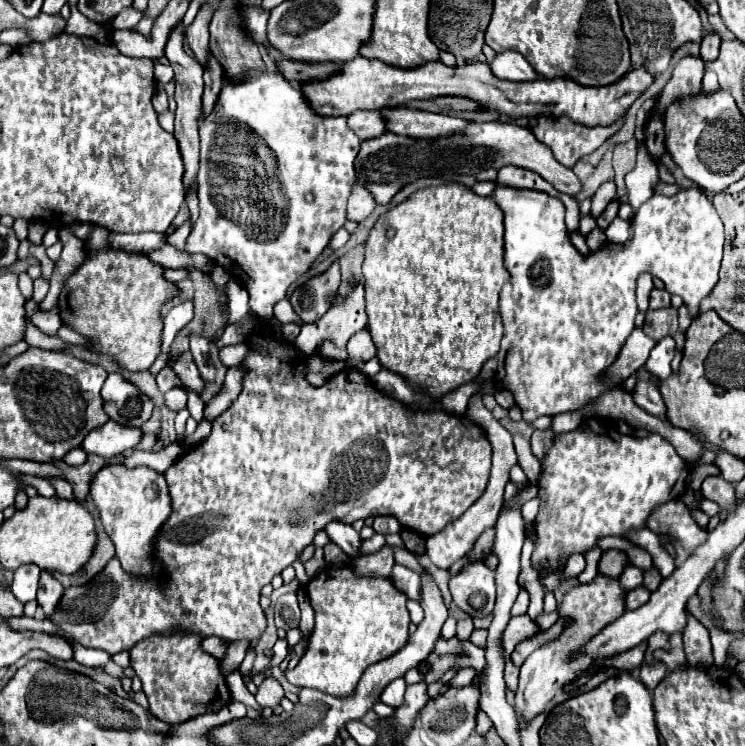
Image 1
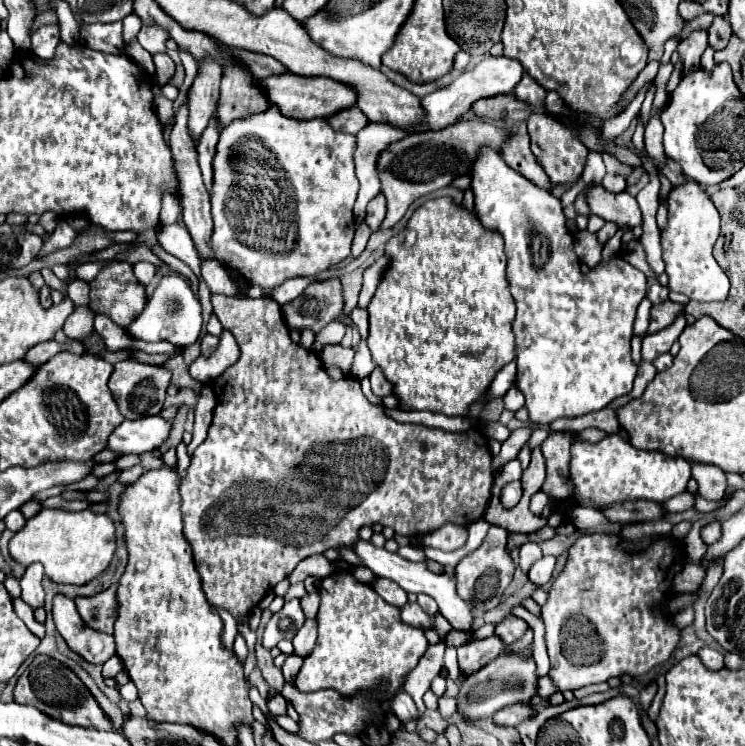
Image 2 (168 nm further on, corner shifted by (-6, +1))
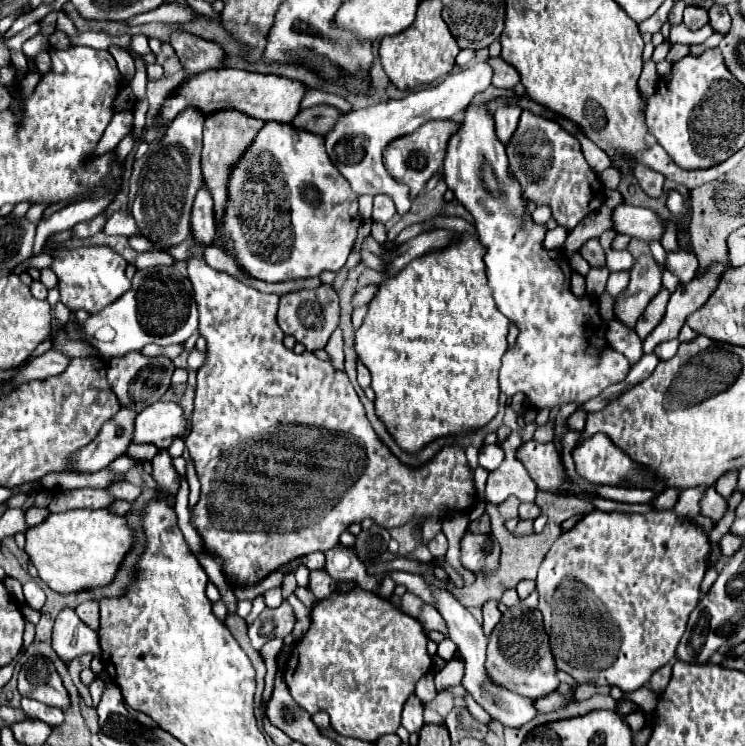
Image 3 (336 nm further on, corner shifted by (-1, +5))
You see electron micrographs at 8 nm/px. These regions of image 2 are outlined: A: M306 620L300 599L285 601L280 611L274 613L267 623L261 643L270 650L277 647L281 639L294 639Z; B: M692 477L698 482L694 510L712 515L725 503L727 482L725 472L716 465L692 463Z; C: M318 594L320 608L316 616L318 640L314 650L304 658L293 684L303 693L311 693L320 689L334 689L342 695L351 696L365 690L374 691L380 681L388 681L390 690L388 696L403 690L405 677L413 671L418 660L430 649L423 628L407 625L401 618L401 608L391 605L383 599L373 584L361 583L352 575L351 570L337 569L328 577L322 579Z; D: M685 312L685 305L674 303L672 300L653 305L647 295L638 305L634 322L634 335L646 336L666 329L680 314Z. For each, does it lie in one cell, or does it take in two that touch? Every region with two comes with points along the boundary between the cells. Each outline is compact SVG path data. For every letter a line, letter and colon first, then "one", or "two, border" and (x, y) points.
A: one
B: two, border (696, 494), (715, 501), (724, 498)
C: one
D: two, border (653, 305), (650, 308), (647, 333)

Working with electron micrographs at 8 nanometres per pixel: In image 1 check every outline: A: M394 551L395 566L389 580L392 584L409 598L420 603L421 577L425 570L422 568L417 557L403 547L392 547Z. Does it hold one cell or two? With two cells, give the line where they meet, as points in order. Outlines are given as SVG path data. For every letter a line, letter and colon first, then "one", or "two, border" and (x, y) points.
A: two, border (395, 564), (400, 563), (408, 567), (420, 577)

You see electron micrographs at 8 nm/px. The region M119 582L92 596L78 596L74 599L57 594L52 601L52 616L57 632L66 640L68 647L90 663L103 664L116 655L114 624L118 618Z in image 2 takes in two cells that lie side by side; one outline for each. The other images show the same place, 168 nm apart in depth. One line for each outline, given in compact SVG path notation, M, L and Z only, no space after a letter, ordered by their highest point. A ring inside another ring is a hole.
M116 582L101 593L92 596L78 596L73 599L79 617L87 627L113 635L114 624L119 612L118 588L119 582Z
M63 594L53 597L52 616L57 632L66 640L68 647L86 661L103 664L116 655L113 635L87 627L70 597Z

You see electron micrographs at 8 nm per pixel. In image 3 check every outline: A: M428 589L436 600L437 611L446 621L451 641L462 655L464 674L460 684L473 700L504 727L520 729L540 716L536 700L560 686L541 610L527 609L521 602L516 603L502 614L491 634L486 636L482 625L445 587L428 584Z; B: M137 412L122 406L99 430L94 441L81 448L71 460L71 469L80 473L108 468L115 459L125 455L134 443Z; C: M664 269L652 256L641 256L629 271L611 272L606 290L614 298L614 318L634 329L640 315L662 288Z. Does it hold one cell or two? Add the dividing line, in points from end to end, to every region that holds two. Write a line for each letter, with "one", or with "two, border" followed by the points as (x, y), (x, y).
A: two, border (488, 636), (484, 661), (484, 667), (488, 675), (499, 684), (514, 692), (535, 700)
B: one
C: two, border (628, 271), (628, 282), (616, 298)

